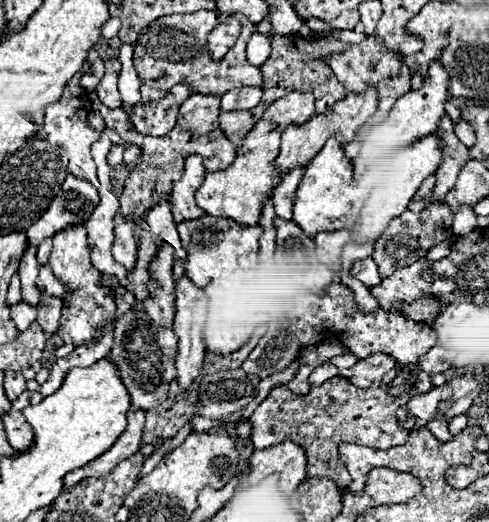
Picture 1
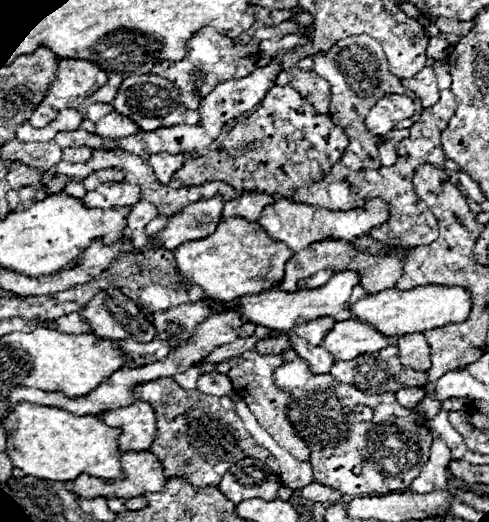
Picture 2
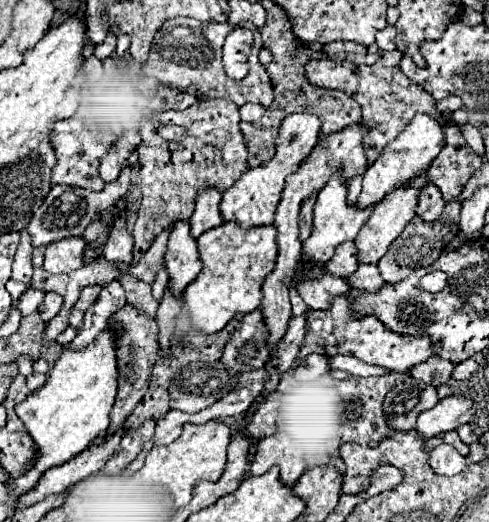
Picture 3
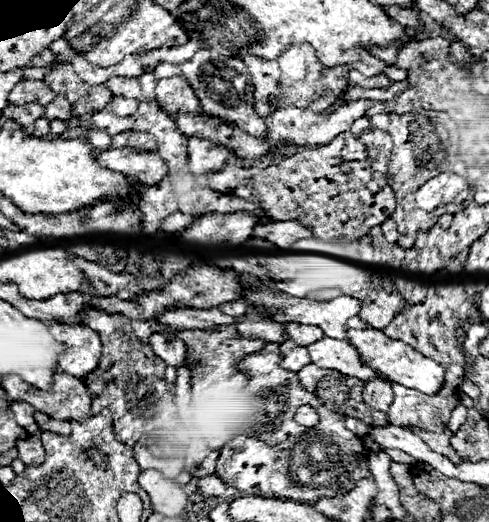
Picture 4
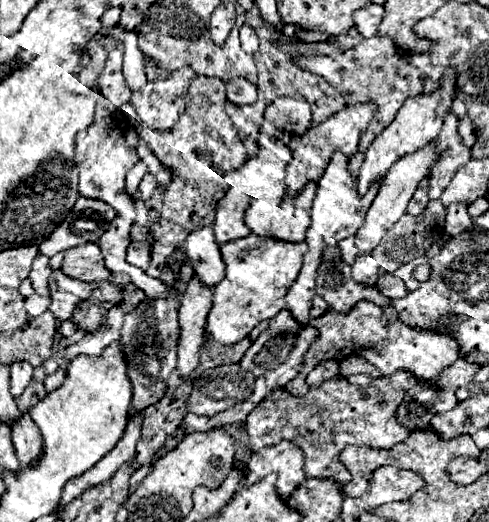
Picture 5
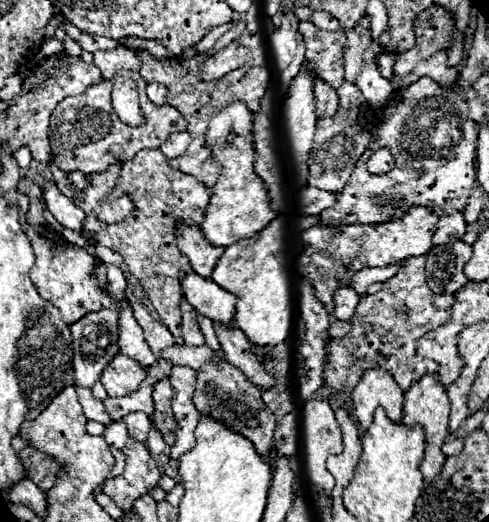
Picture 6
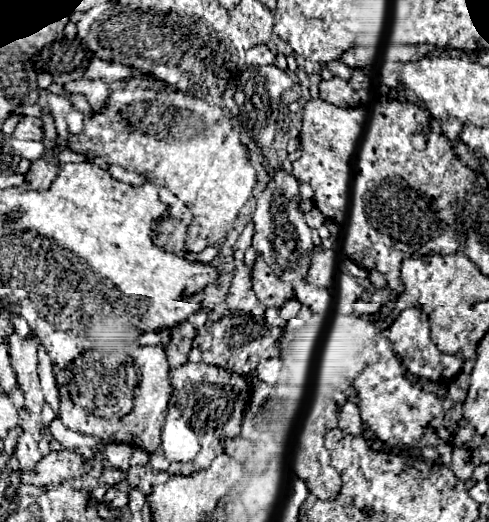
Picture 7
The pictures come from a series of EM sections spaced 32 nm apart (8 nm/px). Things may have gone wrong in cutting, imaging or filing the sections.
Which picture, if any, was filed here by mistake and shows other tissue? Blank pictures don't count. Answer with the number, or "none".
7

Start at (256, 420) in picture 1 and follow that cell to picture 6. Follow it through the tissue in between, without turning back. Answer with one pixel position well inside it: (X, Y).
(385, 329)

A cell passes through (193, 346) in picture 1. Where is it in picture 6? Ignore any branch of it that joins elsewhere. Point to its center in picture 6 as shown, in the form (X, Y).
(233, 341)

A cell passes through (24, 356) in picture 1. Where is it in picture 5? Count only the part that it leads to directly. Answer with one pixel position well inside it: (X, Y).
(34, 345)

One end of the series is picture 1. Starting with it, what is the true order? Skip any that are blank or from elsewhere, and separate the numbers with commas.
1, 5, 6, 3, 4, 2

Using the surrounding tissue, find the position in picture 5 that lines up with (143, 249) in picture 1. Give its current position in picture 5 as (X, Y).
(156, 250)

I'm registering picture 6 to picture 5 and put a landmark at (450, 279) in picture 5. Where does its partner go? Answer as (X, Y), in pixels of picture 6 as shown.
(413, 150)

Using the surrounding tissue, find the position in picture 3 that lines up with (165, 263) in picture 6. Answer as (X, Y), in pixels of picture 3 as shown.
(174, 196)

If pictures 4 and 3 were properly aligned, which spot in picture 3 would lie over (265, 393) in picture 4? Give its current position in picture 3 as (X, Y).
(394, 309)

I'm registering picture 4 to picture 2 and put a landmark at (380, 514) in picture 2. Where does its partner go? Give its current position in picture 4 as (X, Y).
(268, 519)

